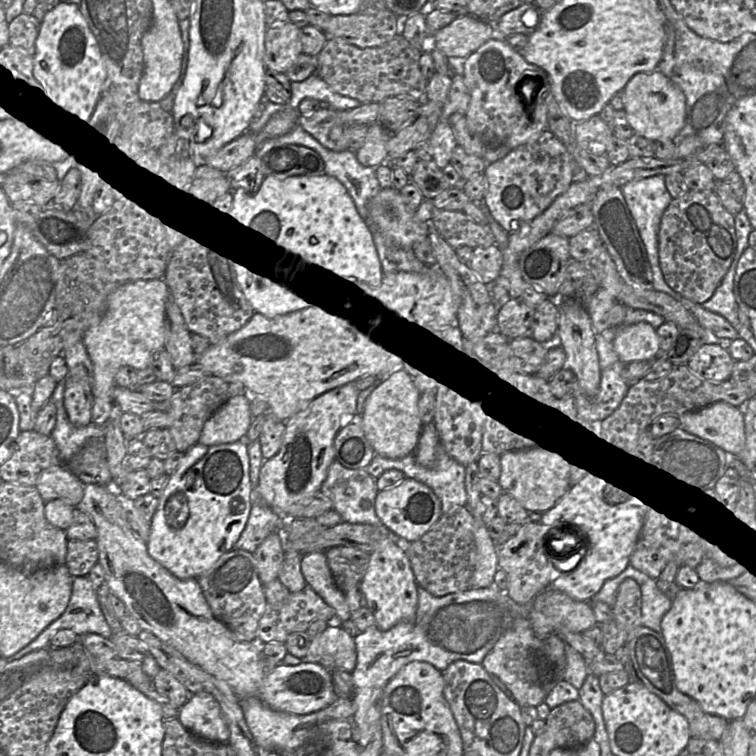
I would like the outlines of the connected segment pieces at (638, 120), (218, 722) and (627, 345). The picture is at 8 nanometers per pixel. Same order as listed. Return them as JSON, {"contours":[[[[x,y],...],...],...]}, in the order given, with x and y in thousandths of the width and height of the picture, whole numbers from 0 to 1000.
{"contours":[[[[870,91],[840,98],[824,118],[828,156],[839,176],[862,187],[890,185],[905,167],[906,126],[899,115]]],[[[275,917],[254,918],[234,950],[247,966],[272,980],[303,981],[304,967],[290,930]]],[[[852,426],[817,433],[811,459],[825,481],[866,475],[876,467],[868,435]]]]}

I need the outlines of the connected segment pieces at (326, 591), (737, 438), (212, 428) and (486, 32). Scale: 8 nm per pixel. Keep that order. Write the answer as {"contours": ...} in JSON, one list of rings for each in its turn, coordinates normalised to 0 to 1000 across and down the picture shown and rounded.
{"contours":[[[[414,730],[399,735],[398,757],[409,774],[443,808],[443,821],[464,819],[466,811],[454,784],[443,772],[430,730]]],[[[947,532],[935,538],[898,550],[899,566],[935,582],[981,610],[985,594],[984,549],[979,540],[959,532]]],[[[331,520],[304,525],[270,561],[263,586],[284,590],[324,582],[335,550]]],[[[626,21],[601,25],[573,48],[573,60],[591,75],[618,77],[648,52],[669,52],[653,32]]]]}

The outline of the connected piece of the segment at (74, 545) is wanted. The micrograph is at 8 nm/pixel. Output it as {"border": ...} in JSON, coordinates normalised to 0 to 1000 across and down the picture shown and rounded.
{"border":[[[90,714],[86,746],[97,763],[115,762],[130,742],[131,730],[126,714]]]}

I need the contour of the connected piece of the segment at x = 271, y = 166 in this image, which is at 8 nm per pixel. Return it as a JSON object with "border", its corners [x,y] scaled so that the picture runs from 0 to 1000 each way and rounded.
{"border":[[[377,192],[362,196],[349,205],[351,233],[376,238],[390,233],[425,233],[429,214],[423,205],[397,192]]]}

